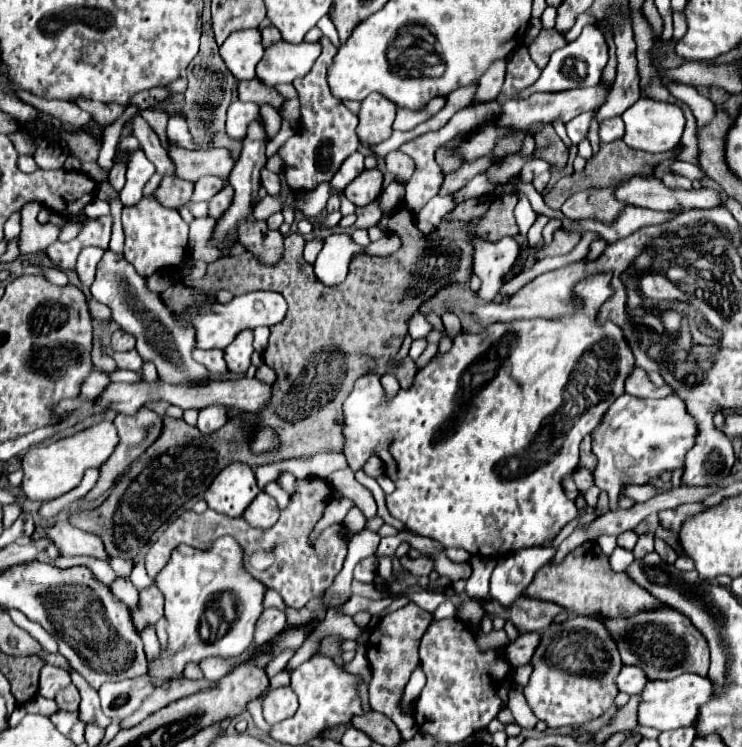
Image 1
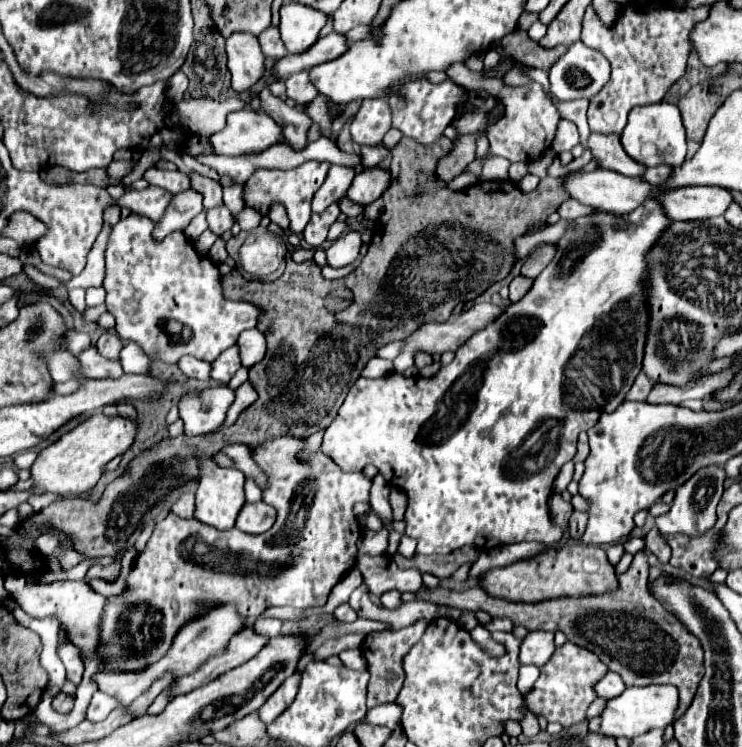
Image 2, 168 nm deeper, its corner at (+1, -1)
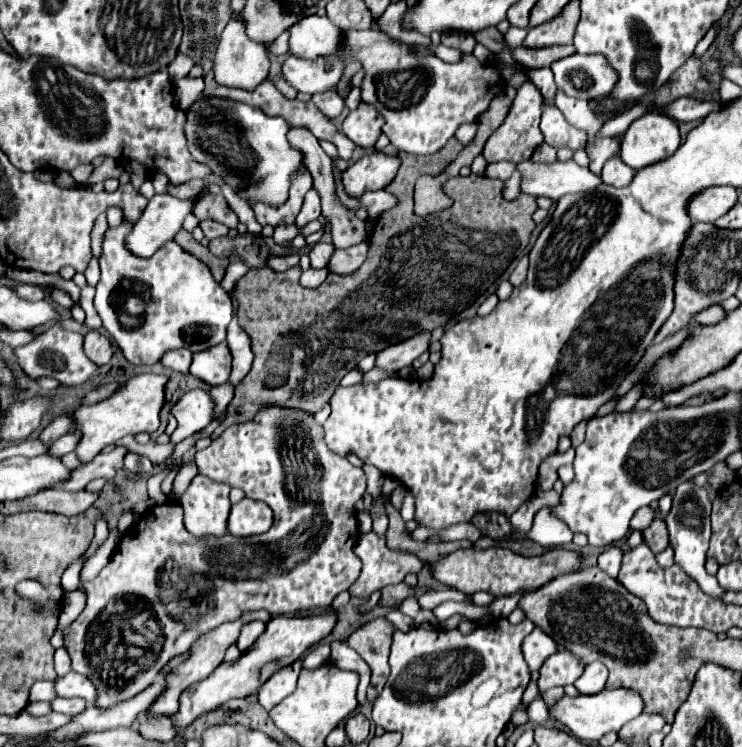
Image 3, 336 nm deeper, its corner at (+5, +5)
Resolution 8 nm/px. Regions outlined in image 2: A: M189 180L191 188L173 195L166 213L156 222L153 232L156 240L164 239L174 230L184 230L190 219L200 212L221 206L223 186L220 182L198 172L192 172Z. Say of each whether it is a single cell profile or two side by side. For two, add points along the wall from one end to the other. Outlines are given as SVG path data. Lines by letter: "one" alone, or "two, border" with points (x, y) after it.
A: two, border (191, 188), (201, 195), (203, 210)

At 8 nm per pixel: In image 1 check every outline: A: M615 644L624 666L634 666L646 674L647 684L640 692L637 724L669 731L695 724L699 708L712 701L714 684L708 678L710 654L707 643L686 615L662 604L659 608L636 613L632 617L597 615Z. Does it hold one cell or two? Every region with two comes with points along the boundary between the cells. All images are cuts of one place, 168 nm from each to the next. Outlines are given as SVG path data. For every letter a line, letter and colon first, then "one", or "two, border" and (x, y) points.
A: two, border (707, 676), (684, 672), (670, 679), (648, 681)

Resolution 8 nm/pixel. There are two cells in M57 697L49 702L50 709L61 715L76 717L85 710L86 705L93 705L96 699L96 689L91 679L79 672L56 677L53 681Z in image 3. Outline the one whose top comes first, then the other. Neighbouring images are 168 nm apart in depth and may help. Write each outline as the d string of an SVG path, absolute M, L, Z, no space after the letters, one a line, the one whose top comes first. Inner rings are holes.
M70 671L64 676L56 677L53 687L57 697L82 698L86 705L93 705L96 699L96 689L91 679L79 672Z
M54 697L49 702L50 709L54 712L60 712L61 715L70 715L76 717L80 712L85 710L86 703L82 698L63 698Z

